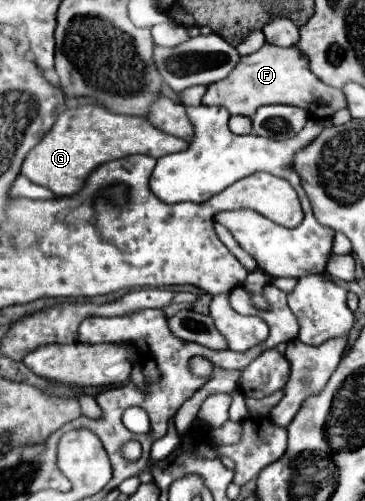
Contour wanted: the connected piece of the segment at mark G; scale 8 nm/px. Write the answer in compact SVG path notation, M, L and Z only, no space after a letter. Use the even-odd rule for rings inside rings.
M83 104L81 108L67 108L59 114L55 126L27 154L21 166L21 174L25 174L35 184L49 188L57 196L73 196L81 192L87 176L99 164L131 154L147 154L153 158L161 158L169 152L183 152L187 146L189 144L185 140L161 132L147 118L113 114L103 106Z

